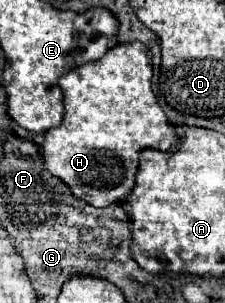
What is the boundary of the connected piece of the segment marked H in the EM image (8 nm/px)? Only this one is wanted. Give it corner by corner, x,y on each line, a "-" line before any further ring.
139,43
115,45
103,59
79,65
59,79
59,85
63,89
65,115
59,127
49,129
45,133
41,155
45,167
55,177
65,181
75,193
75,197
87,201
93,207
107,207
125,201
125,197
135,185
135,177
139,171
139,153
143,149
155,147
169,151
175,145
179,145
179,137
175,137
175,127
167,121
167,115
163,113
159,101
155,101
151,79
153,65
147,55
147,49

